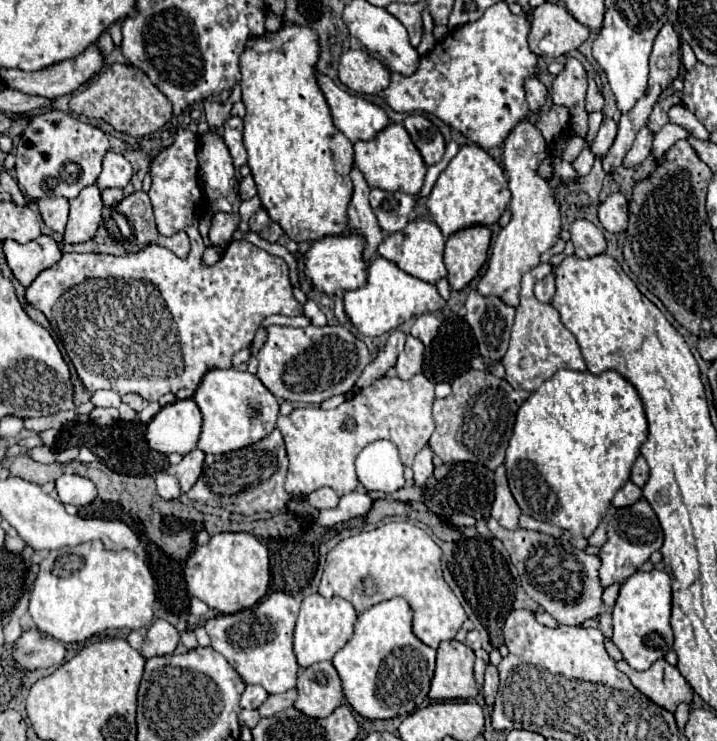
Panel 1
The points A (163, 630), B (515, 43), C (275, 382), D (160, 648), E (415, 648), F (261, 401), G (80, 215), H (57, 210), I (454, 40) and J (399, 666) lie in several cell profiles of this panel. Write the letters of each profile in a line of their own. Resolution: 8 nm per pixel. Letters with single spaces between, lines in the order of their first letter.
A D
B I
C
E J
F
G
H

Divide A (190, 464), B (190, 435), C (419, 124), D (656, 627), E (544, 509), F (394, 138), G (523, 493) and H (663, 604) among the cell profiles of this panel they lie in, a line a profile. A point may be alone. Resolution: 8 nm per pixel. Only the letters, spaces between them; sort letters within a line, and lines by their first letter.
A
B
C
D H
E G
F

